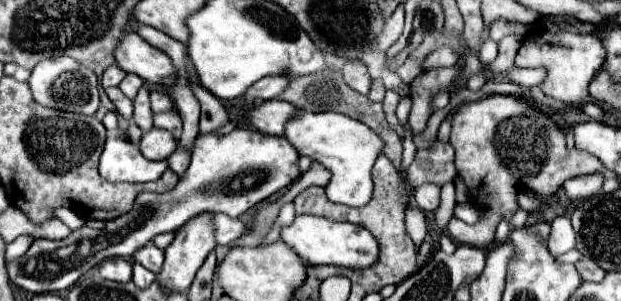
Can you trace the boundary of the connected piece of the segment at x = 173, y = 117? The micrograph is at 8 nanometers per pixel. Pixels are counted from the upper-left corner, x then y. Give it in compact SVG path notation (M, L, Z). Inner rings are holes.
M169 110L167 114L155 114L155 128L169 130L175 138L181 136L181 118L177 110Z

